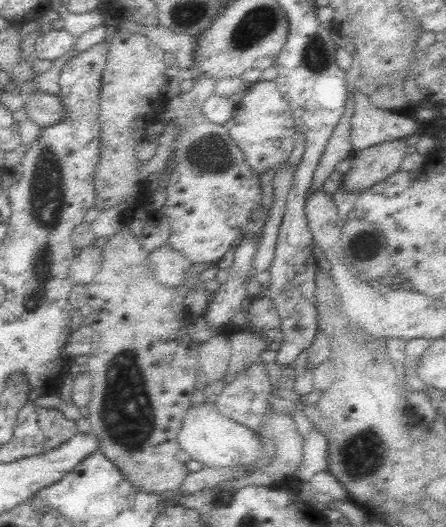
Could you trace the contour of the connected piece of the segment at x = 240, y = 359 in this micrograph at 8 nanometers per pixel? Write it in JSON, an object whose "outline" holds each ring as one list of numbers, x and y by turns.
{"outline":[[244,330,232,335,229,339,231,344,231,359,223,380,226,385,236,378,236,374,242,374,244,370,248,370,258,359,258,354,262,350,266,350,267,344,264,337,252,337,250,333]]}

